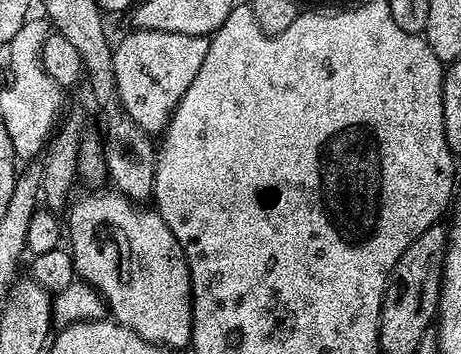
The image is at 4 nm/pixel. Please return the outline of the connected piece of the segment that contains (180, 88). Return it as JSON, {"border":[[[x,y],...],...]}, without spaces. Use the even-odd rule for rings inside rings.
{"border":[[[132,29],[131,34],[124,36],[113,50],[113,68],[117,80],[119,105],[129,112],[129,116],[147,135],[155,136],[167,129],[167,121],[177,108],[181,96],[193,84],[193,76],[205,61],[205,52],[209,52],[210,37],[185,36],[181,32],[153,32],[152,30]]]}

